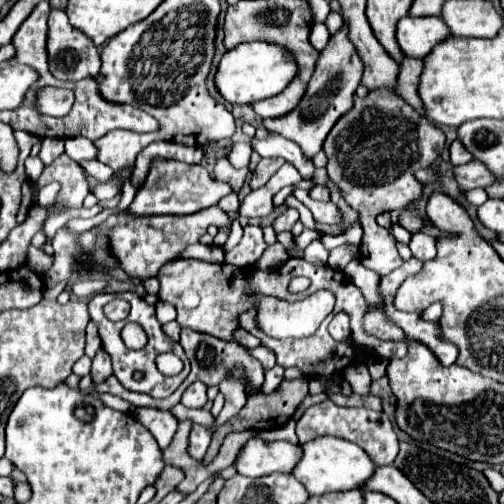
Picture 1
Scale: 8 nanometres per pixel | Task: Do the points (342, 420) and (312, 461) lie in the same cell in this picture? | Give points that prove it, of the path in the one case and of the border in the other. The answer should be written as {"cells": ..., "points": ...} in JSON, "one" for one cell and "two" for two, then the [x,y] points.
{"cells":"two","points":[[302,445],[311,440],[319,439],[321,436],[329,435],[343,438],[343,440],[354,442],[363,448],[378,467]]}

